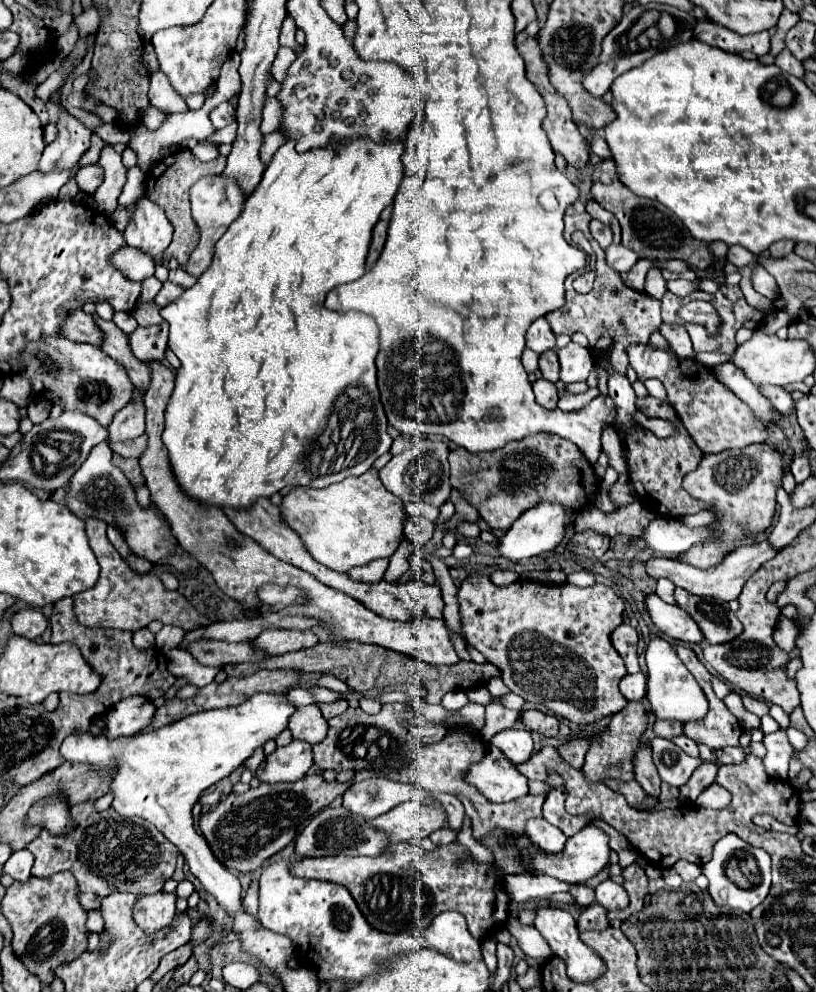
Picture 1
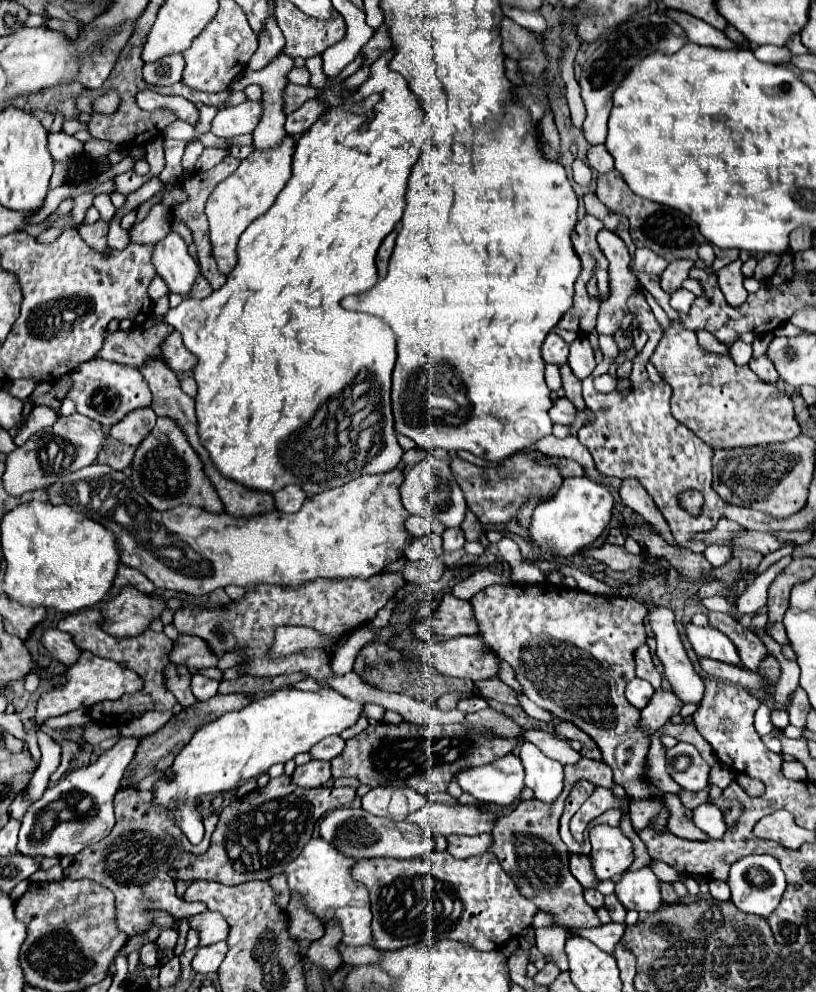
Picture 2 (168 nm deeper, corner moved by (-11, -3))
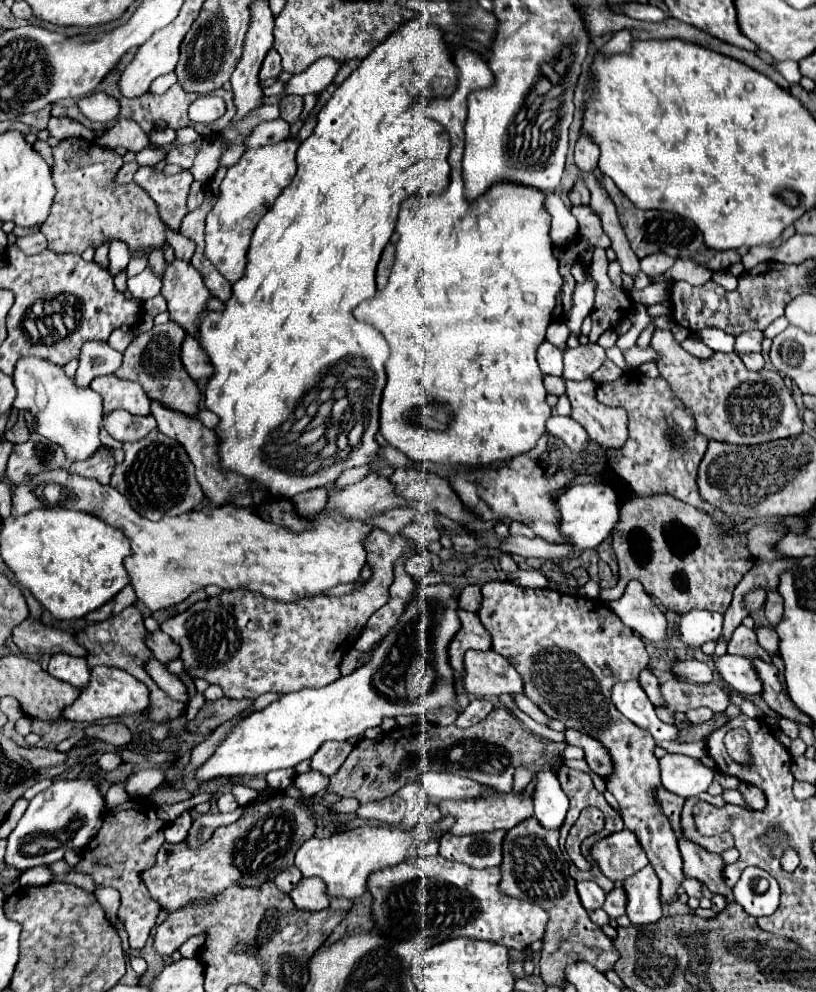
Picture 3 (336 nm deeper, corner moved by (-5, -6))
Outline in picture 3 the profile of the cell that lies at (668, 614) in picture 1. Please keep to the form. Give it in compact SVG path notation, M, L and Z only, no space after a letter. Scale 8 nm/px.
M712 655L714 667L718 669L720 677L738 693L742 695L756 695L762 691L762 683L748 659L742 655Z

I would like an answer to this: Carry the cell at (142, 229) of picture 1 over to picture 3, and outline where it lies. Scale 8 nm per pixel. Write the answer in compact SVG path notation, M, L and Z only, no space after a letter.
M182 259L166 263L162 273L162 295L168 301L170 319L192 335L192 331L196 331L198 313L206 309L206 299L210 297L192 263Z

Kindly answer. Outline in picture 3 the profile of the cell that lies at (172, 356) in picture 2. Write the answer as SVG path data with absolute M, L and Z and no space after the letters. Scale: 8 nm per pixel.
M186 335L182 349L180 349L180 357L184 363L184 369L188 371L188 375L196 381L196 379L206 379L212 375L212 365L208 363L206 353L200 349L198 341L190 335Z

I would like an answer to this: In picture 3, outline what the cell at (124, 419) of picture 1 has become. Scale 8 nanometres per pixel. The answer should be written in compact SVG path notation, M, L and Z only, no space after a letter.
M112 411L110 415L106 415L104 419L104 429L122 443L132 443L138 441L142 437L146 437L152 429L156 427L156 421L152 415L140 417L140 415L132 415L128 411Z

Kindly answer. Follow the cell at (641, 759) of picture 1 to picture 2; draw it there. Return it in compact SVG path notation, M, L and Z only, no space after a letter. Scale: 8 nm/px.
M666 794L666 804L670 804L670 832L678 838L684 840L708 840L708 834L702 832L694 820L692 820L692 810L682 808L682 804L678 804L678 796L676 794Z

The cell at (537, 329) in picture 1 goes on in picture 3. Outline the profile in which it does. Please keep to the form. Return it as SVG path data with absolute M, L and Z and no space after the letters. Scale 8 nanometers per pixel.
M544 341L538 347L538 365L542 369L544 375L562 375L562 351L558 347L554 347L552 343Z

